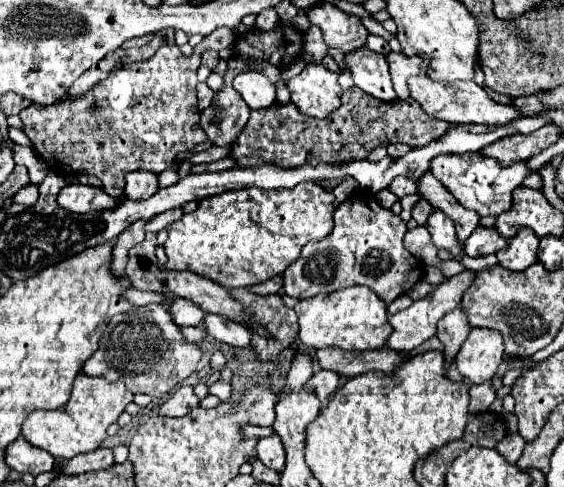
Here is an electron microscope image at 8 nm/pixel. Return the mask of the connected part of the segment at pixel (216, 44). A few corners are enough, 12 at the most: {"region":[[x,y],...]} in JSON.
{"region":[[163,46],[89,94],[21,110],[61,174],[121,198],[125,174],[163,172],[205,142],[203,50]]}

